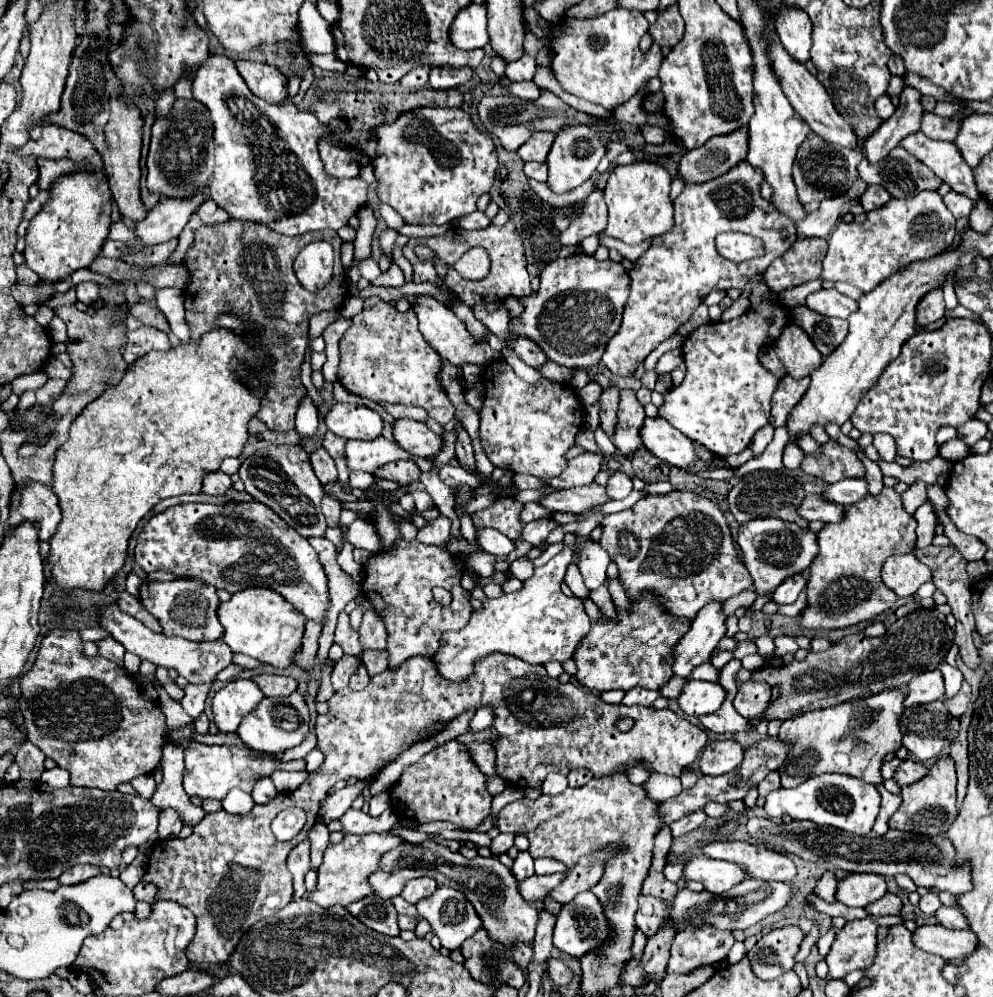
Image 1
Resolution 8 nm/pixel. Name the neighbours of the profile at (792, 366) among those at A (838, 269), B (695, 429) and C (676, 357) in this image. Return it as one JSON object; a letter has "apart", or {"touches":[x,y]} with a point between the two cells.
{"A":"apart","B":{"touches":[781,333]},"C":"apart"}

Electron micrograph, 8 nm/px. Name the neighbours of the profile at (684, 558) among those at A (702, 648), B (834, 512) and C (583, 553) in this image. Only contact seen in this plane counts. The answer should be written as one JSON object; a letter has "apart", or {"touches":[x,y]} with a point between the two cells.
{"A":{"touches":[706,605]},"B":"apart","C":{"touches":[605,550]}}

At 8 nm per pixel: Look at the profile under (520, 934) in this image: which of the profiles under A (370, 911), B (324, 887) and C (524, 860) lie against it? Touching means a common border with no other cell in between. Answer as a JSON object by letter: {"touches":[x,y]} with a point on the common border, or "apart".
{"A":{"touches":[382,897]},"B":{"touches":[378,867]},"C":{"touches":[513,875]}}

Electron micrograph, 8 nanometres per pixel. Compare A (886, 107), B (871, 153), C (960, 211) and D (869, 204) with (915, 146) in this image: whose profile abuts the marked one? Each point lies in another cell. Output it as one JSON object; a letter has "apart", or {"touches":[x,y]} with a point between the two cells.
{"A":"apart","B":{"touches":[906,136]},"C":{"touches":[963,194]},"D":"apart"}

